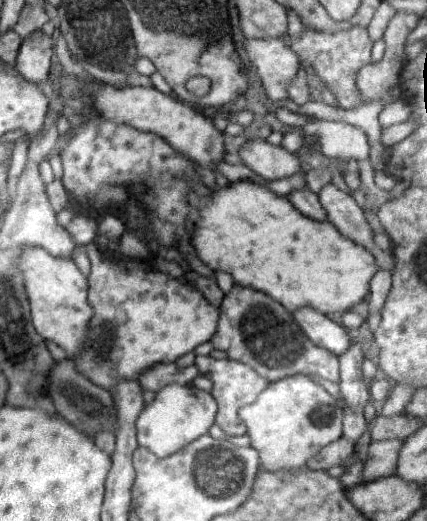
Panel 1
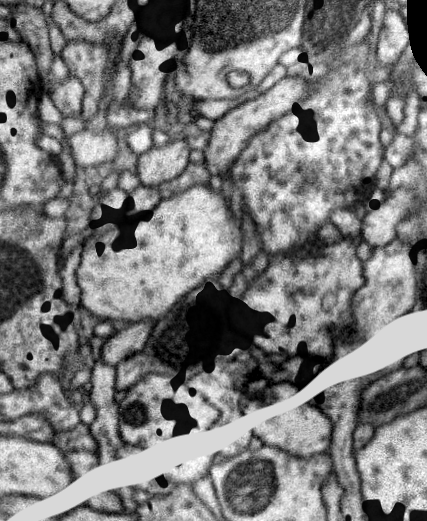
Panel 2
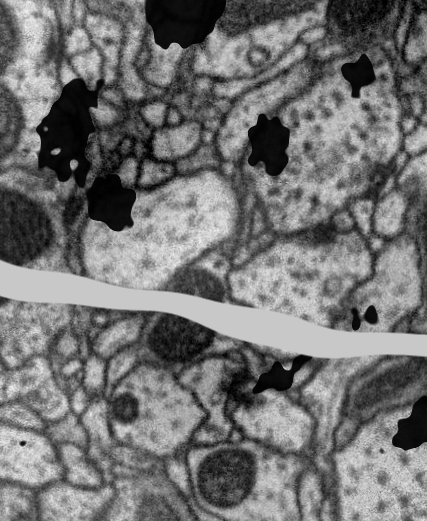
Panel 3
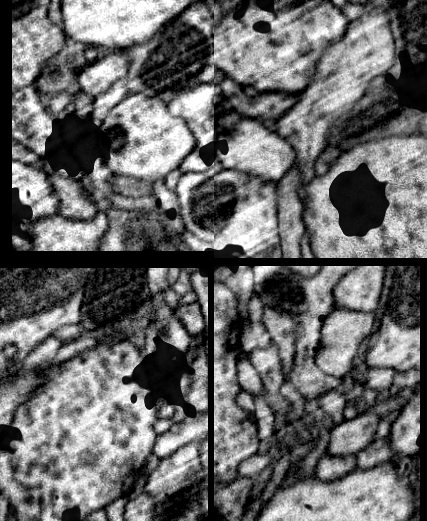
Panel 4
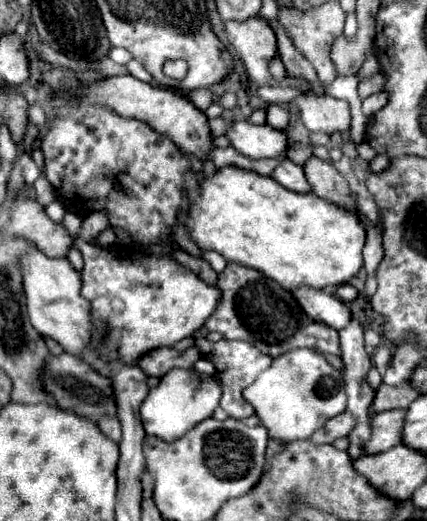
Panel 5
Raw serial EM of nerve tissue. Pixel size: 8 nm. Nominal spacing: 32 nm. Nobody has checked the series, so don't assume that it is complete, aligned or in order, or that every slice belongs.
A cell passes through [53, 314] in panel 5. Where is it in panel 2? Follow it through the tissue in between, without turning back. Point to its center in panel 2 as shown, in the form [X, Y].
[388, 294]

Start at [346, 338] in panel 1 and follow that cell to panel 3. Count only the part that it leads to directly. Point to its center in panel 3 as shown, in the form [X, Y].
[122, 333]

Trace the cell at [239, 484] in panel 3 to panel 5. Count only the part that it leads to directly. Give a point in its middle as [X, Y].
[218, 462]

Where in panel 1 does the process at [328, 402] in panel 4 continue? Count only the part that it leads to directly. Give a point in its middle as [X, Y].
[293, 141]

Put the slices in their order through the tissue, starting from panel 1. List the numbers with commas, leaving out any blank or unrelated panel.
1, 5, 2, 3, 4

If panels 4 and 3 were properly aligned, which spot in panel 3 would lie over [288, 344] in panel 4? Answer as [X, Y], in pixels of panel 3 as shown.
[110, 52]

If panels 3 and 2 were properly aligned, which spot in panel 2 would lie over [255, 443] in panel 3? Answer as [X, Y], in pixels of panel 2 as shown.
[275, 448]

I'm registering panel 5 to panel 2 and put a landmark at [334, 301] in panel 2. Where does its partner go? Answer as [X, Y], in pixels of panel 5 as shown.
[112, 305]

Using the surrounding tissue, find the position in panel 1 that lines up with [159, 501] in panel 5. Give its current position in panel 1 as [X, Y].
[146, 513]

